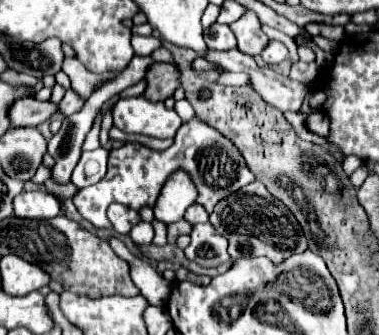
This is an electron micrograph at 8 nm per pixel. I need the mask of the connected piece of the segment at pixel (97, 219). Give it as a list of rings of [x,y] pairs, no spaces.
[[[195,117],[191,123],[181,125],[173,147],[165,151],[153,151],[141,143],[125,143],[123,147],[113,149],[109,153],[107,175],[99,183],[79,189],[77,195],[73,197],[73,203],[77,211],[97,229],[103,229],[103,227],[109,229],[111,223],[105,211],[111,203],[121,203],[135,211],[145,205],[153,207],[165,179],[177,169],[187,169],[191,173],[193,183],[197,185],[197,191],[199,191],[197,203],[205,205],[207,213],[213,211],[213,205],[221,201],[225,195],[239,191],[241,187],[255,181],[255,175],[245,167],[245,161],[241,159],[237,147],[233,147],[233,143],[229,143],[229,139],[225,139],[219,131],[213,131],[213,127],[201,123]]]

